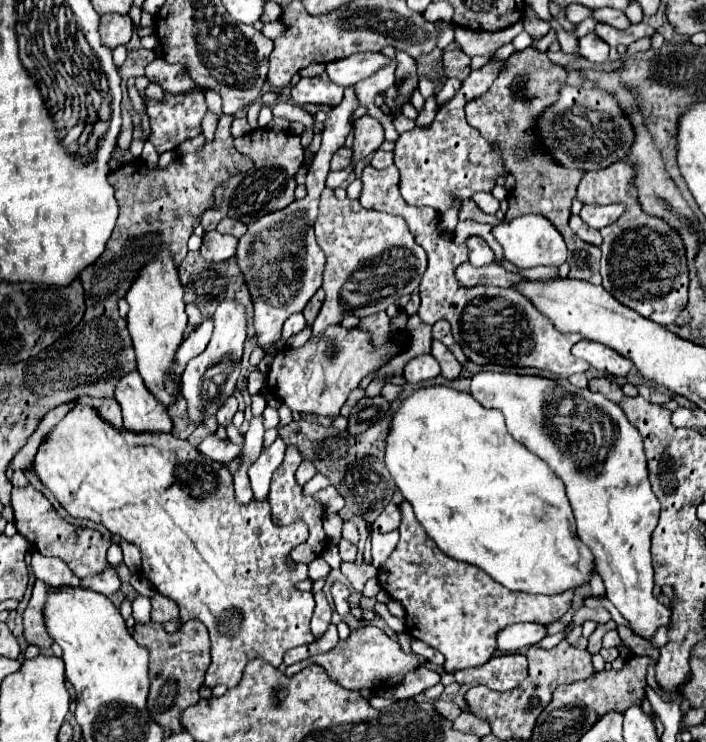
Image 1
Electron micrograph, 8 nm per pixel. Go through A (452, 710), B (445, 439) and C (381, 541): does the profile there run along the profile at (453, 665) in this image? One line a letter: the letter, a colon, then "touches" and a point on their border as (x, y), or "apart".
A: apart
B: touches (474, 565)
C: touches (393, 550)

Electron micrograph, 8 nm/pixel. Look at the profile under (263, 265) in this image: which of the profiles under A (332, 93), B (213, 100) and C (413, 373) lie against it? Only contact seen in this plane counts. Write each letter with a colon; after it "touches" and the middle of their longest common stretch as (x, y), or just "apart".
A: touches (342, 98)
B: apart
C: apart

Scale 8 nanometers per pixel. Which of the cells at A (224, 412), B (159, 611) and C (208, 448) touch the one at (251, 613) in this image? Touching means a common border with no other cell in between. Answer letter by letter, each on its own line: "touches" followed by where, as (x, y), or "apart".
A: apart
B: touches (174, 602)
C: touches (210, 458)

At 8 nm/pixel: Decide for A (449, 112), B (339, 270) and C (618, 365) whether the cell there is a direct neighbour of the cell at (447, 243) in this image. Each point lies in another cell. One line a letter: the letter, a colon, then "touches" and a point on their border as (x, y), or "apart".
A: touches (404, 198)
B: touches (408, 230)
C: touches (578, 357)

